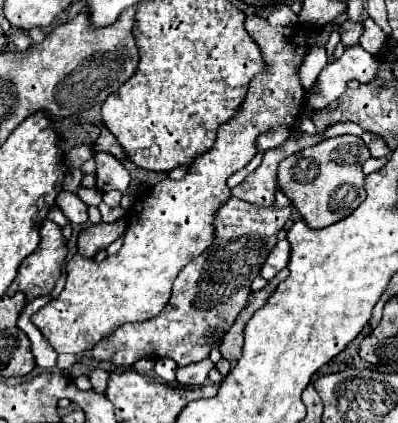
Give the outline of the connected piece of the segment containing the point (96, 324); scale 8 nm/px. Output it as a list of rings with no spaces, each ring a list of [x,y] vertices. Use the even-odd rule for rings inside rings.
[[[247,17],[245,29],[263,49],[271,71],[251,81],[241,113],[219,127],[213,149],[195,159],[187,171],[189,175],[179,181],[165,179],[135,201],[127,211],[123,247],[115,255],[109,255],[103,261],[83,255],[71,257],[67,263],[65,289],[31,317],[57,353],[77,355],[89,351],[123,323],[147,321],[161,313],[179,271],[215,241],[215,211],[219,211],[225,199],[231,197],[227,179],[255,157],[255,139],[271,131],[271,127],[297,123],[301,117],[307,93],[299,79],[299,67],[315,43],[327,45],[331,27],[333,23],[323,27],[271,27],[263,17]]]

